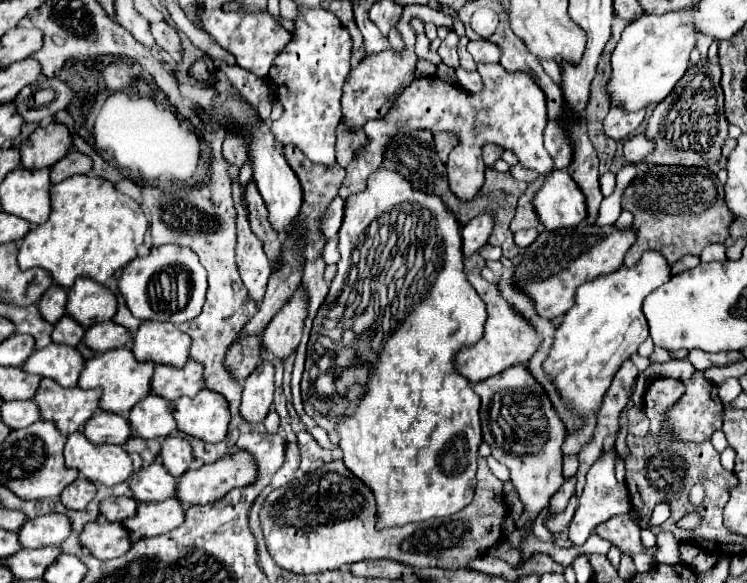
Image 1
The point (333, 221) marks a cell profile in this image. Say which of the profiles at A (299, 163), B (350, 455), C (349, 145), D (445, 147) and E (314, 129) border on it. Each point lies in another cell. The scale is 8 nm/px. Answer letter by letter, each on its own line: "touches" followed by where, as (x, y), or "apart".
A: touches (322, 218)
B: touches (342, 219)
C: apart
D: apart
E: apart

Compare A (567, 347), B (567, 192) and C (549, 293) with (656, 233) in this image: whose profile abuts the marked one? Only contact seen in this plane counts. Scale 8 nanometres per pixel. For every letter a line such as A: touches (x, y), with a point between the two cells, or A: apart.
A: touches (650, 250)
B: apart
C: touches (632, 244)

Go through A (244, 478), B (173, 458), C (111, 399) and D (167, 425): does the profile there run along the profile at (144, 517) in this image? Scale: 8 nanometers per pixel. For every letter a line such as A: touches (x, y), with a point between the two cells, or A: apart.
A: touches (180, 502)
B: apart
C: apart
D: apart

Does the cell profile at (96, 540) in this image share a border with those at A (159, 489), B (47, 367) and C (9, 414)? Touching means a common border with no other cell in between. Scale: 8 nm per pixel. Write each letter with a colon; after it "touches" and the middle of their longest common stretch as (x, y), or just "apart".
A: apart
B: apart
C: apart

